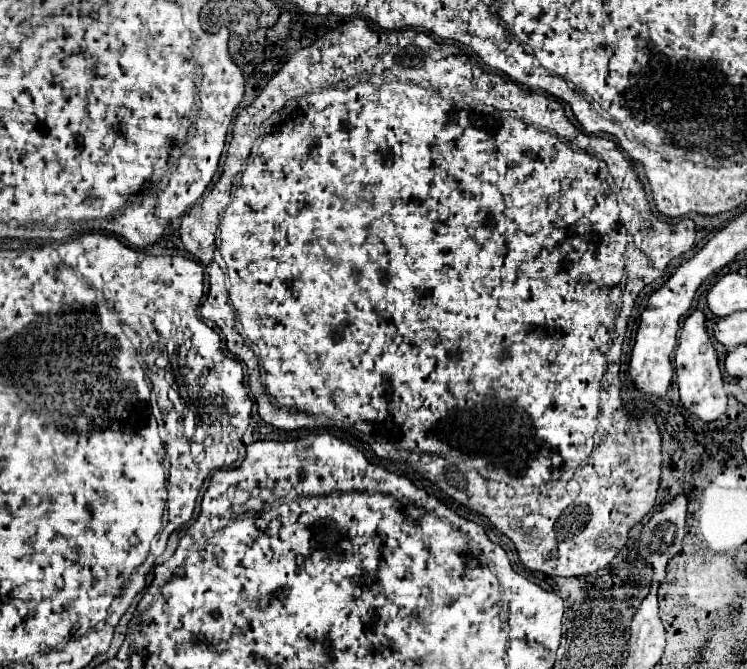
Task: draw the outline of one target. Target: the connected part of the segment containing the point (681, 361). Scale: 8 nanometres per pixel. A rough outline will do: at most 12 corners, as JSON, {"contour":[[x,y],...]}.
{"contour":[[706,317],[682,325],[674,363],[680,403],[706,423],[726,411]]}

